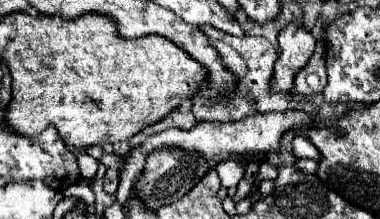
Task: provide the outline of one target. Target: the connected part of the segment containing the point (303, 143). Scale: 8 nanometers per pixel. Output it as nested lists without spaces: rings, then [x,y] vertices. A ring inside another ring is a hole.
[[[297,134],[297,138],[293,140],[293,154],[297,158],[313,158],[313,160],[321,160],[319,150],[309,142],[309,138],[305,134]]]

